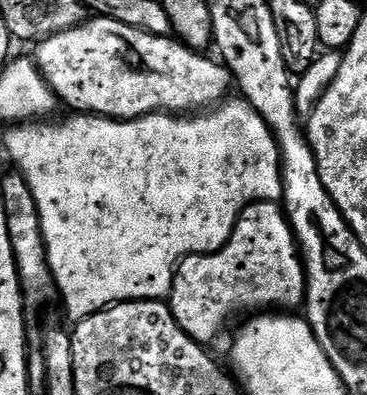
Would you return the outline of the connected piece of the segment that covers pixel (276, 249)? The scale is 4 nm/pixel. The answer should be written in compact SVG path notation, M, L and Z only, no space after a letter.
M267 201L248 204L239 215L230 240L214 254L190 255L178 264L168 306L180 329L184 329L188 337L203 345L210 345L210 342L229 325L234 314L245 316L247 313L262 313L267 309L298 309L303 306L305 297L306 269L302 266L298 241L290 228L285 210L277 202Z

